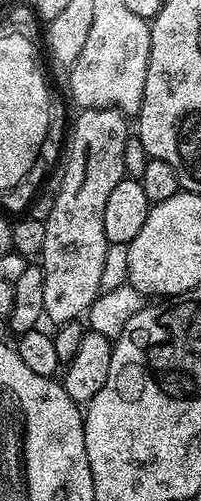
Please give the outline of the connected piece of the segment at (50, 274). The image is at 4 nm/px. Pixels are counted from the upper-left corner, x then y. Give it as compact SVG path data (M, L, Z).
M100 108L99 110L82 110L79 113L79 118L73 119L72 125L68 130L68 149L64 154L64 180L60 184L59 195L56 196L56 202L52 207L52 214L48 216L46 223L46 231L44 232L44 248L40 255L40 265L42 267L42 275L44 276L44 315L47 319L51 318L54 324L61 324L64 322L72 322L81 319L87 313L98 295L102 293L100 288L100 275L104 268L104 256L106 255L106 247L108 245L106 237L104 236L104 208L108 205L108 196L112 193L112 188L116 188L116 184L120 184L122 178L127 177L128 170L126 170L126 145L132 142L132 130L126 127L128 122L127 115L123 114L121 110L113 108Z

